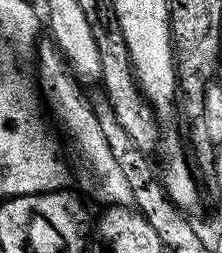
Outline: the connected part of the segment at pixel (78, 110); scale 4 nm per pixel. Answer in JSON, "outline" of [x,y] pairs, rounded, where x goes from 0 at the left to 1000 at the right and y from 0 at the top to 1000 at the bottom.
{"outline":[[[185,162],[153,213],[153,300],[171,320],[176,368],[207,391],[212,431],[243,482],[252,462],[248,494],[288,510],[284,542],[297,549],[302,589],[306,577],[324,589],[324,625],[342,636],[342,704],[360,715],[365,743],[423,794],[468,798],[473,818],[581,810],[599,794],[581,715],[495,601],[491,557],[441,490],[419,407],[360,360],[365,312],[324,289],[311,245],[248,166]]]}

